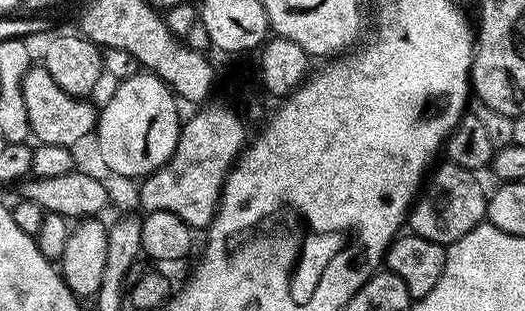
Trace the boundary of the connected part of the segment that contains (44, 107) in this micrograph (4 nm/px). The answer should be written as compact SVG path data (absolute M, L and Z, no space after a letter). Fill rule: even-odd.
M43 65L30 66L28 73L23 77L23 101L27 104L27 121L31 121L33 130L32 138L38 144L46 143L47 145L59 145L70 149L76 148L76 143L81 143L85 138L94 134L97 125L98 108L89 104L90 100L85 97L69 95L59 85L55 85L51 73Z

